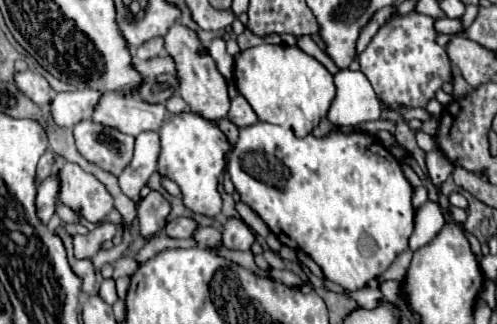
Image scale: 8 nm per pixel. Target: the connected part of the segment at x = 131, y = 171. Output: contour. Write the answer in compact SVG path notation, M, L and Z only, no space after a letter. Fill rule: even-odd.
M141 132L135 140L135 156L119 176L119 186L123 194L127 194L133 202L139 202L139 190L157 170L157 158L159 158L159 134Z

